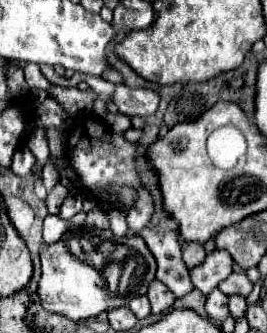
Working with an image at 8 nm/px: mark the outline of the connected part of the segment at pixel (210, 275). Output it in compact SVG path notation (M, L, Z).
M214 250L206 256L204 264L190 272L192 284L204 296L208 296L228 274L232 272L232 258L224 250Z

